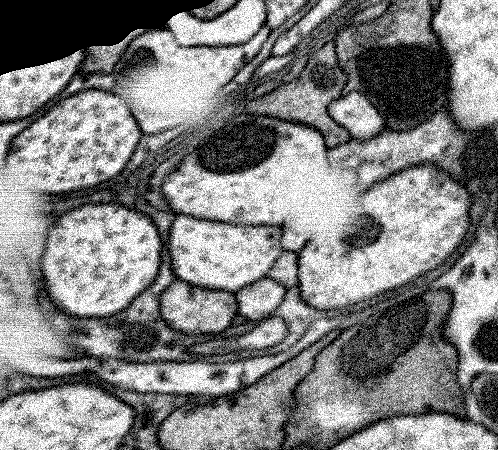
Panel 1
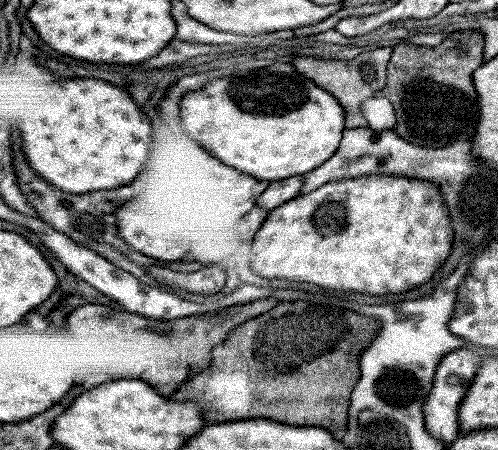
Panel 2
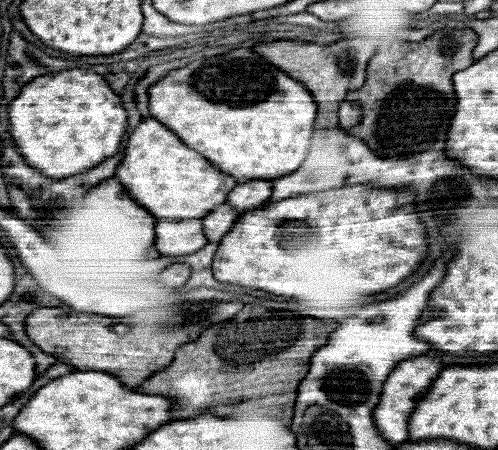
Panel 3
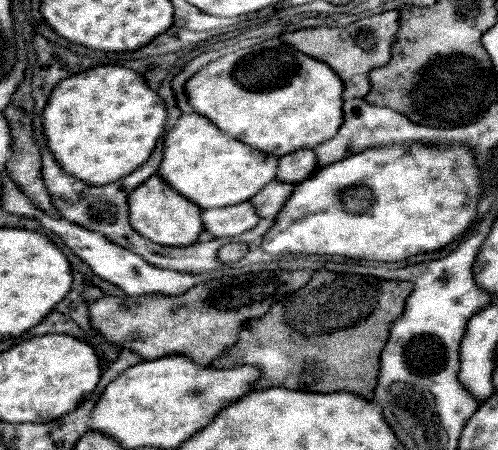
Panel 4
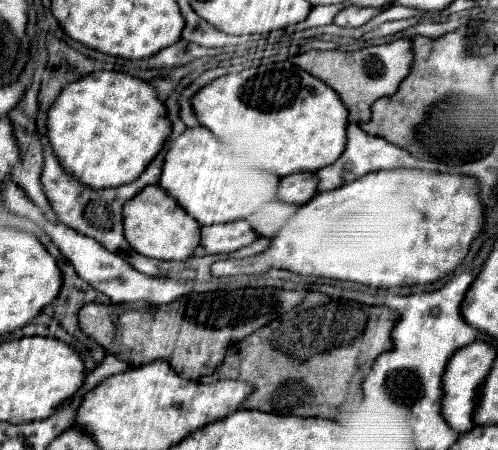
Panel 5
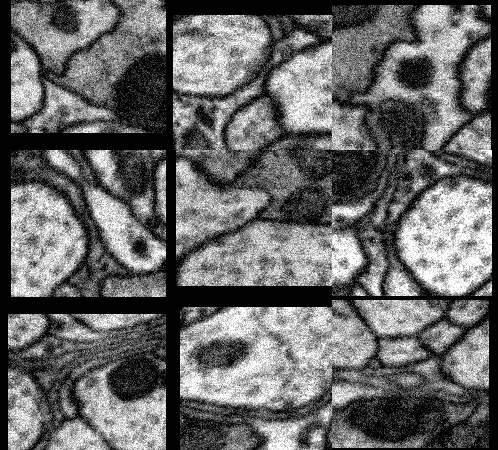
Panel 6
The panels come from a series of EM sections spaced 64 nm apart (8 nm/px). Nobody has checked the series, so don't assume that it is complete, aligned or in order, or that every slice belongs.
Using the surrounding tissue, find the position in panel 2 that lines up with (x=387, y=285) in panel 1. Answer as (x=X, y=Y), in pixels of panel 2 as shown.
(x=315, y=285)

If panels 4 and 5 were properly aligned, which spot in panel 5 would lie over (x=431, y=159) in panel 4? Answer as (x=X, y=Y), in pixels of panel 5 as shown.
(x=425, y=194)

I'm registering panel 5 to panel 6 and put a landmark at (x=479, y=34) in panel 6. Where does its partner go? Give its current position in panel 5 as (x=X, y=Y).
(x=464, y=338)

